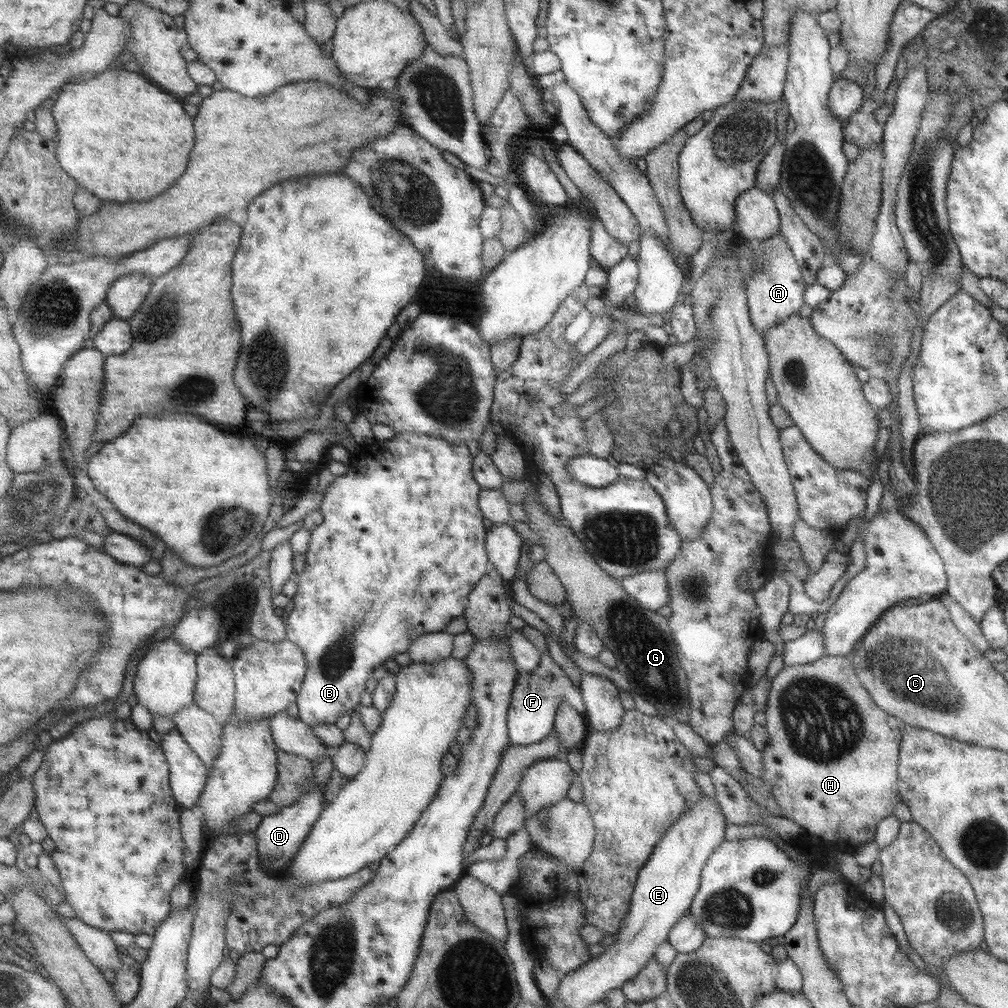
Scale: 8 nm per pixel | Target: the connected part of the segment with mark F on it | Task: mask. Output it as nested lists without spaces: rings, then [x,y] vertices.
[[[546,649],[541,654],[539,665],[529,673],[519,673],[516,686],[512,692],[510,708],[508,709],[507,725],[509,740],[514,745],[534,745],[544,740],[552,731],[558,707],[569,704],[574,710],[584,714],[585,704],[579,687],[574,686],[566,672],[557,664]]]

